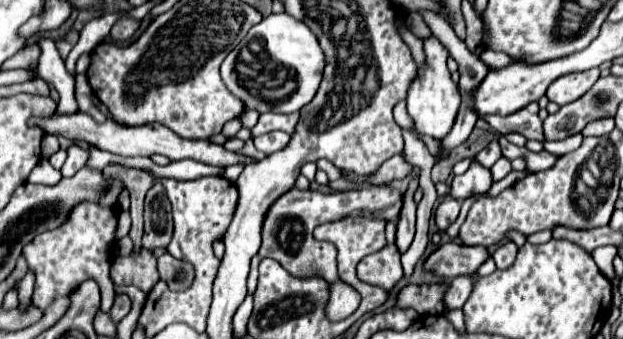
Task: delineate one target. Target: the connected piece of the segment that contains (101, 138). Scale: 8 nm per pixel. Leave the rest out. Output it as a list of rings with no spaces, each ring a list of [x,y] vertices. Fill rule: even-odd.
[[[73,113],[73,115],[51,115],[49,119],[33,119],[29,121],[33,125],[39,125],[45,133],[49,135],[63,135],[69,137],[73,141],[81,139],[85,143],[91,143],[103,151],[115,153],[115,155],[123,155],[123,157],[153,157],[153,155],[165,155],[171,161],[181,161],[181,159],[193,159],[193,161],[201,161],[213,167],[229,167],[229,165],[251,165],[257,163],[257,159],[253,157],[245,157],[241,153],[233,153],[227,151],[223,145],[217,145],[213,141],[207,139],[183,139],[177,133],[173,133],[169,127],[161,125],[161,123],[149,123],[149,125],[141,125],[141,127],[123,127],[119,123],[113,121],[105,121],[103,125],[95,123],[89,115],[85,113]]]

